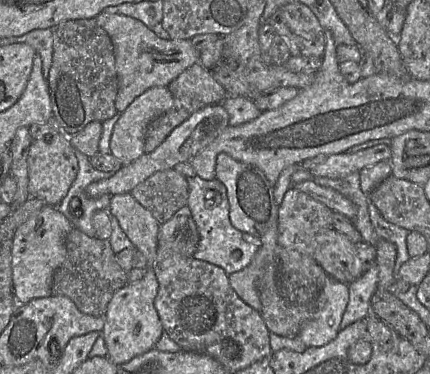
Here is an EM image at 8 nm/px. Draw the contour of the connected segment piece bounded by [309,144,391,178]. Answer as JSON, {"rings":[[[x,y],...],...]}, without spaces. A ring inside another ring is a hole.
{"rings":[[[377,145],[354,153],[339,153],[309,169],[312,177],[340,178],[391,158],[390,145]]]}

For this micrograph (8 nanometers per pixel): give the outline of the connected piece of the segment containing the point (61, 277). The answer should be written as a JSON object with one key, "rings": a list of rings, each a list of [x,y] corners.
{"rings":[[[74,228],[66,237],[67,255],[54,274],[52,295],[70,298],[84,314],[105,318],[114,293],[128,283],[128,273],[116,260],[110,240],[90,237]]]}

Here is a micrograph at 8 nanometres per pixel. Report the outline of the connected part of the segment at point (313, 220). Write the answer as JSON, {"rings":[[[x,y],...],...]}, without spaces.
{"rings":[[[291,187],[278,209],[278,245],[313,257],[316,235],[333,228],[333,211]]]}

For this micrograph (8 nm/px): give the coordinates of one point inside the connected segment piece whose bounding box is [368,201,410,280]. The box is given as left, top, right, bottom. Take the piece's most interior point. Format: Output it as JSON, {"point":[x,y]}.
{"point":[385,230]}

